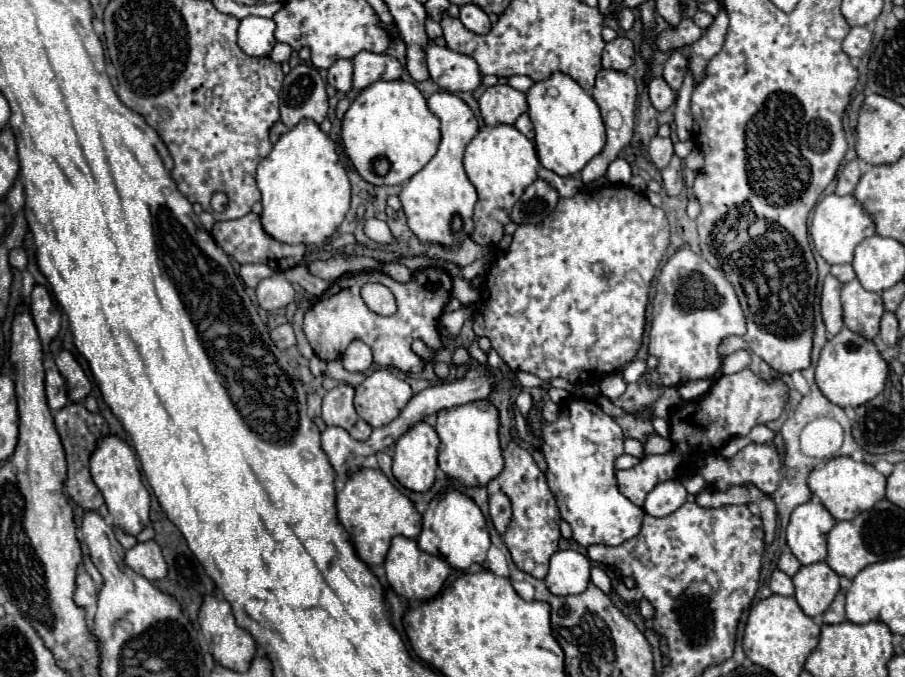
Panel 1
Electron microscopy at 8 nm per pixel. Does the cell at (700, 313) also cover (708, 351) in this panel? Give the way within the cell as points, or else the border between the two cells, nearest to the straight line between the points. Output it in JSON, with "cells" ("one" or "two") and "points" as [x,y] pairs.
{"cells":"one","points":[[708,332]]}

